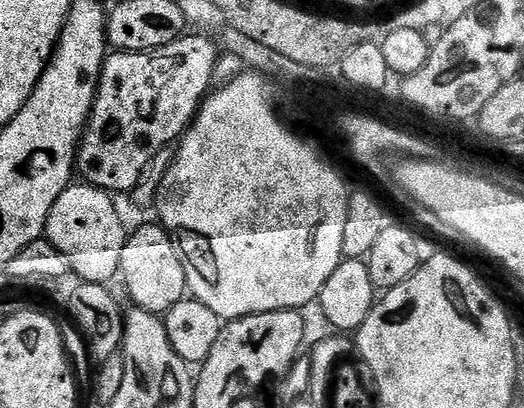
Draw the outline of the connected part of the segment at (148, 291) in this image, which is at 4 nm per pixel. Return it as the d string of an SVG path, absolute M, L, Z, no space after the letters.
M156 222L144 224L137 232L133 231L129 235L122 250L120 276L128 287L131 303L147 312L166 314L179 300L185 299L188 292L184 259L180 257L176 243L168 235L168 231Z

